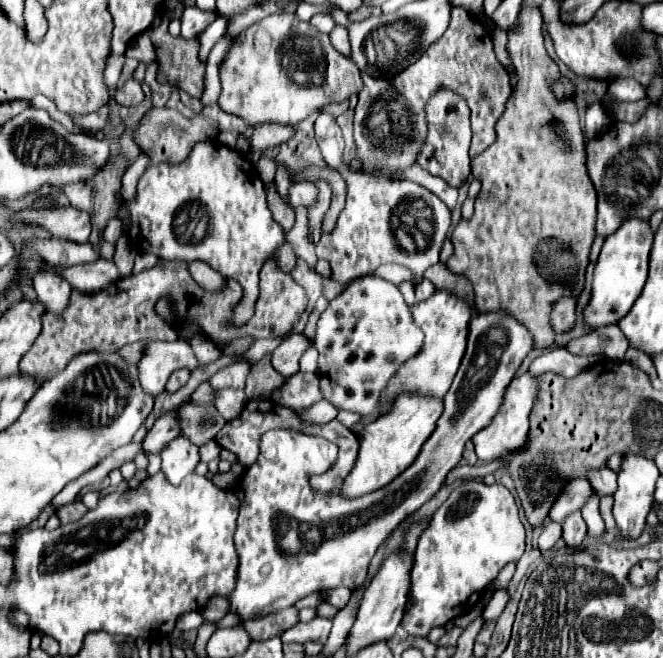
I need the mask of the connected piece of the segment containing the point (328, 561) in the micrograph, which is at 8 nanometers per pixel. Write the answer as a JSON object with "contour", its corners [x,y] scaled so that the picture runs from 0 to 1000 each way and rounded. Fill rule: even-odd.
{"contour":[[[765,471],[732,474],[732,477],[716,480],[710,486],[710,495],[707,495],[704,535],[698,541],[698,550],[692,556],[692,565],[689,565],[677,596],[671,599],[671,626],[665,629],[659,650],[650,660],[650,669],[644,669],[638,675],[638,681],[635,681],[629,699],[620,705],[620,711],[614,711],[605,723],[599,723],[599,729],[593,729],[581,742],[560,748],[557,754],[502,757],[502,763],[496,763],[493,754],[475,751],[469,745],[466,723],[487,720],[487,717],[493,717],[493,711],[499,711],[499,705],[505,705],[508,681],[496,669],[481,666],[481,663],[463,663],[457,657],[448,660],[442,653],[400,657],[394,663],[394,672],[391,672],[391,693],[388,693],[385,705],[370,714],[367,726],[357,736],[357,748],[363,751],[363,757],[360,757],[363,772],[360,772],[360,787],[357,787],[354,833],[357,833],[357,842],[363,848],[363,857],[360,857],[360,872],[357,872],[357,894],[345,909],[348,930],[363,933],[363,942],[388,939],[388,936],[400,936],[406,930],[415,930],[418,924],[421,927],[436,924],[448,912],[454,912],[478,897],[508,894],[508,891],[523,891],[523,894],[535,897],[535,891],[548,888],[548,881],[554,878],[557,857],[560,857],[566,839],[572,836],[572,830],[587,818],[587,812],[605,793],[611,793],[617,784],[623,784],[644,760],[650,760],[656,754],[656,748],[668,739],[677,714],[683,714],[692,705],[695,690],[701,684],[701,672],[707,672],[716,663],[716,657],[722,657],[741,644],[744,632],[753,626],[753,617],[759,614],[759,602],[762,602],[765,587],[771,584],[777,565],[783,562],[786,550],[801,535],[801,529],[804,529],[801,505],[795,505],[795,498],[789,492],[783,492],[783,486],[777,486],[777,480],[771,480]],[[421,784],[463,793],[469,799],[487,799],[493,793],[517,796],[529,784],[535,784],[535,790],[532,790],[532,805],[514,805],[511,815],[490,818],[472,839],[454,836],[448,842],[433,842],[433,839],[424,839],[418,818],[415,818],[415,799],[418,799],[415,790]]]}

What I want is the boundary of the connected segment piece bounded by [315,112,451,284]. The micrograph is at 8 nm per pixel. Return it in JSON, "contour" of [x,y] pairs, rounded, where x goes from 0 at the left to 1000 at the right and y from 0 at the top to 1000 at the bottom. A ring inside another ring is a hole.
{"contour":[[[484,170],[475,185],[475,207],[487,231],[487,243],[505,255],[523,280],[523,307],[508,331],[508,340],[499,353],[487,356],[478,368],[478,392],[487,392],[499,401],[499,422],[511,432],[523,432],[538,419],[566,413],[575,401],[605,401],[614,404],[635,422],[635,416],[662,398],[662,380],[668,374],[671,356],[680,343],[680,319],[644,286],[626,277],[596,277],[551,264],[544,258],[529,258],[517,243],[517,204],[505,179],[493,170]],[[602,340],[623,365],[626,377],[611,380],[593,353],[593,343]]]}

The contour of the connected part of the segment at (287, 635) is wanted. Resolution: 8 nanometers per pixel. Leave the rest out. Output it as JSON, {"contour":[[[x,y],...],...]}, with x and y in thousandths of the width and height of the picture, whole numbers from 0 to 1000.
{"contour":[[[472,939],[469,945],[451,945],[439,951],[433,960],[424,964],[427,976],[490,976],[499,957],[499,942],[493,939]]]}

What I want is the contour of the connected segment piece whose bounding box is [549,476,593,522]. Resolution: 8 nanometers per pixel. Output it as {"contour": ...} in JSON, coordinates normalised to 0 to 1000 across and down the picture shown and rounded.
{"contour":[[[870,723],[867,729],[861,729],[861,736],[855,736],[855,742],[849,742],[849,748],[843,751],[843,760],[837,760],[837,766],[831,769],[828,787],[834,793],[849,793],[852,784],[879,772],[891,748],[894,748],[891,736],[882,726]]]}

